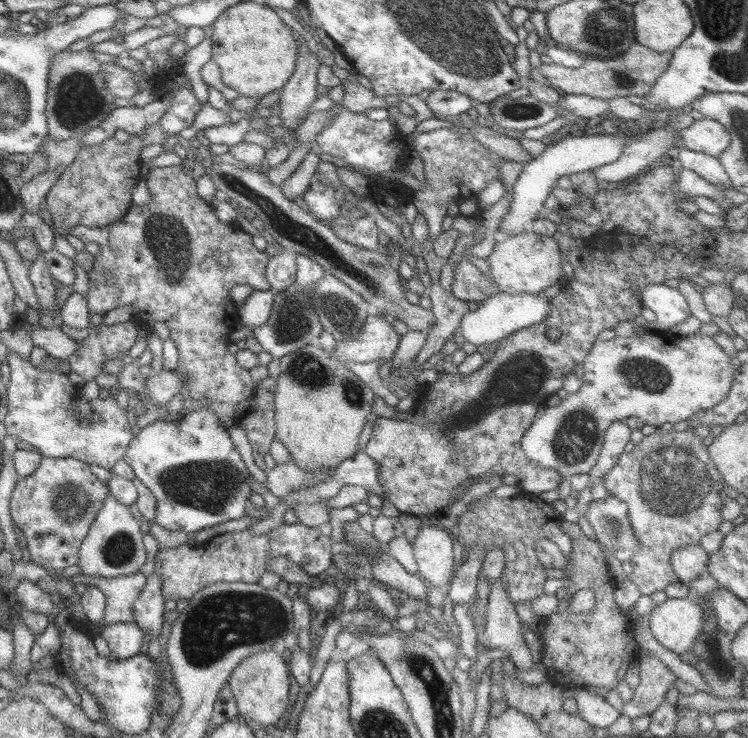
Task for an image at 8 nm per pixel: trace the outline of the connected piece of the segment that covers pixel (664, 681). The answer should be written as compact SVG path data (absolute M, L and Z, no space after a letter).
M646 654L639 660L639 682L632 689L633 696L622 704L618 714L629 719L651 714L664 702L665 693L675 678L669 668L665 668L653 654Z

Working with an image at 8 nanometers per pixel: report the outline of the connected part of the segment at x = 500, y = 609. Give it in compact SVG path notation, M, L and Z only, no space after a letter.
M495 579L491 582L487 597L487 605L484 607L484 626L477 633L476 642L491 650L509 652L507 659L514 664L516 670L529 670L534 665L531 662L529 647L523 641L522 634L525 628L520 624L513 605L509 603L509 596L507 596L507 592L499 580Z

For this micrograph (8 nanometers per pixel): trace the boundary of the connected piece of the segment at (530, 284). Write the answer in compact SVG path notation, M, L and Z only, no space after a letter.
M528 229L515 235L498 237L486 261L489 279L499 291L507 294L535 294L561 280L563 274L560 266L563 258L553 237L537 235Z

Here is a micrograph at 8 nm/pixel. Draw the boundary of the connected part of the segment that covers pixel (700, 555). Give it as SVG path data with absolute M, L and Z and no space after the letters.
M687 544L676 549L669 557L669 565L677 581L687 584L706 570L707 552L700 546Z

